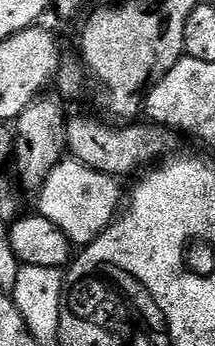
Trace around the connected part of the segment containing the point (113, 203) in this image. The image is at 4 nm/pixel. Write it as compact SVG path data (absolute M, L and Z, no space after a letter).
M63 157L38 188L38 214L53 221L53 225L57 225L57 229L61 229L72 244L89 244L116 218L120 210L119 187L115 183L118 182L112 176L86 167L74 157Z

